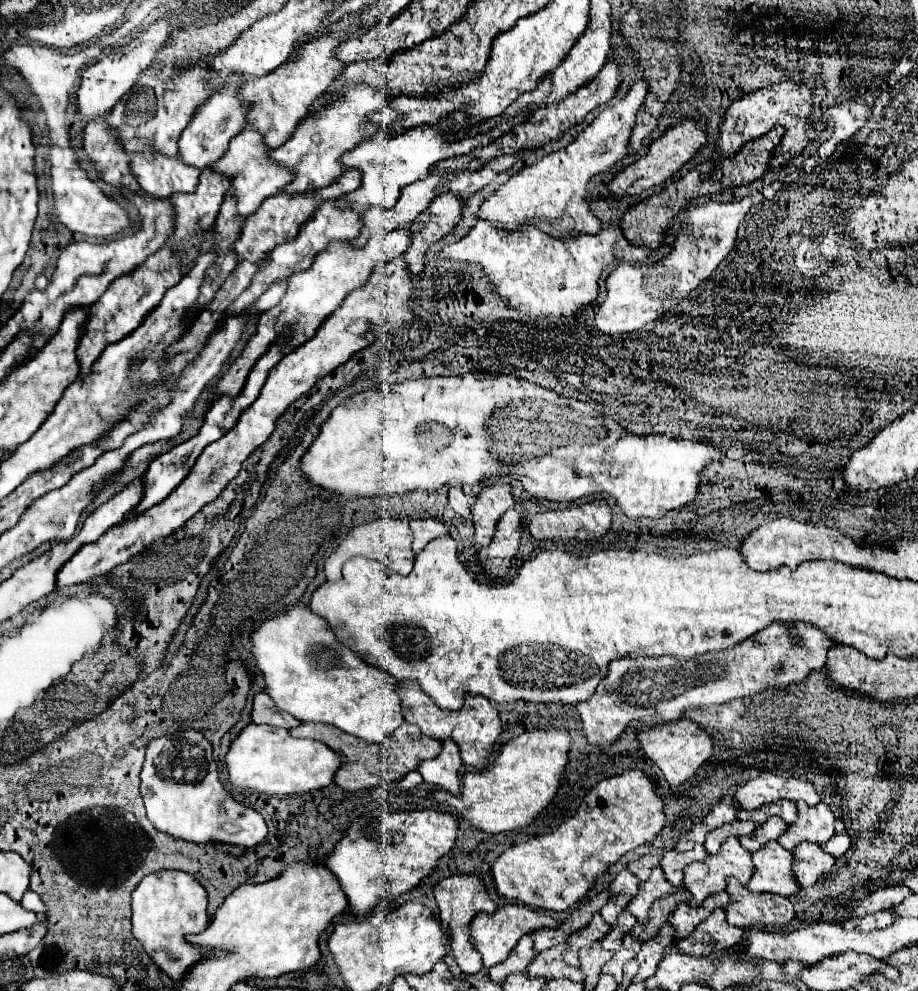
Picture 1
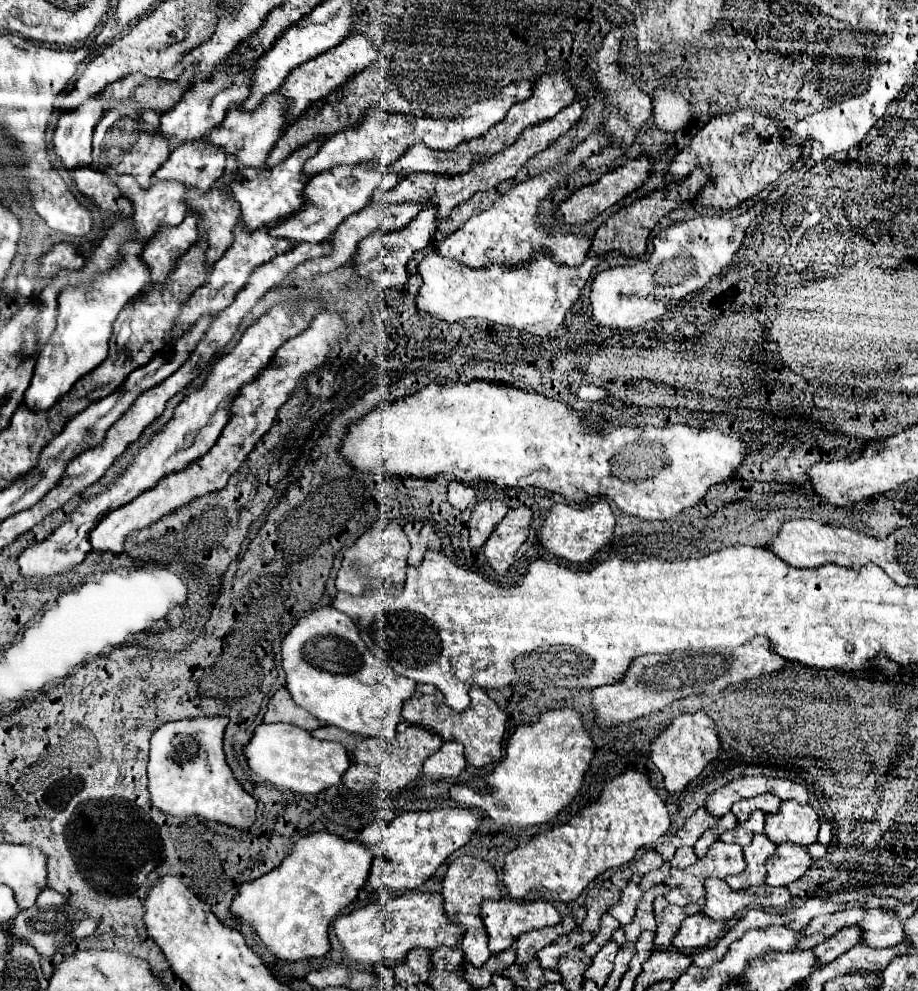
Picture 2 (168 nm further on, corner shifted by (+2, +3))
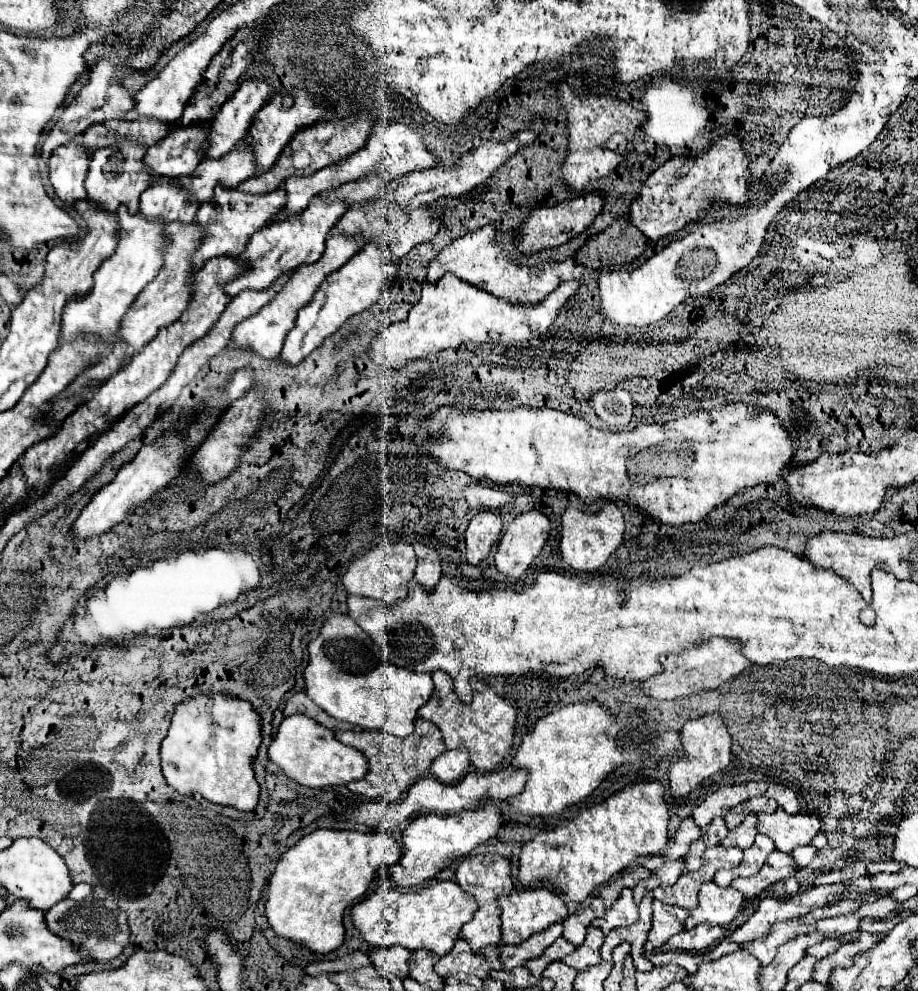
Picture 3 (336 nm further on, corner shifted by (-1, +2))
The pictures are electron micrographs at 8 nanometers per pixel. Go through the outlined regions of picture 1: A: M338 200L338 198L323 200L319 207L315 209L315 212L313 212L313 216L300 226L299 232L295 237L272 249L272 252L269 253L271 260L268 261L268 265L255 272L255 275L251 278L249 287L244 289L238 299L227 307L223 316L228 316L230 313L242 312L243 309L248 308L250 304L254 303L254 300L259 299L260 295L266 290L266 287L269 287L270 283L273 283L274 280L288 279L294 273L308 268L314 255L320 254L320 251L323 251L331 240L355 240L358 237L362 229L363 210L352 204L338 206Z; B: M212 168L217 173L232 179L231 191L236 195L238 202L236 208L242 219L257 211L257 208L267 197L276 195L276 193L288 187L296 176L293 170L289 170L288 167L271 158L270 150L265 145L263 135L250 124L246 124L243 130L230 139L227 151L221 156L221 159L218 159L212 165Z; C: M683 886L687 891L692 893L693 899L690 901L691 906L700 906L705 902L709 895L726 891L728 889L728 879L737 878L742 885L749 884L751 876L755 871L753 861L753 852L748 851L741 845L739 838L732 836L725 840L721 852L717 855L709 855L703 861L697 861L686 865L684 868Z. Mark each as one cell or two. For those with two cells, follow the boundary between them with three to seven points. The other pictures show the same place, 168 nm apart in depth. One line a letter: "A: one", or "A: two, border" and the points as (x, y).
A: one
B: one
C: one

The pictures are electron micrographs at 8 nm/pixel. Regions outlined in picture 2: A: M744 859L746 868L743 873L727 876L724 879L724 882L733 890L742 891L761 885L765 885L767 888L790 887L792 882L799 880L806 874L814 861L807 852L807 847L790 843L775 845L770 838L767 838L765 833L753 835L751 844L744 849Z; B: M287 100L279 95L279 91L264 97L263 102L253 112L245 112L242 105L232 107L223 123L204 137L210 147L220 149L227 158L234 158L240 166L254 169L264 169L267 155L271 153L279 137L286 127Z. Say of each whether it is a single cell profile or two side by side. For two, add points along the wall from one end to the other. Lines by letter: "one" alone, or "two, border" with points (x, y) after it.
A: two, border (777, 845), (765, 860), (766, 874), (763, 881), (764, 884)
B: one

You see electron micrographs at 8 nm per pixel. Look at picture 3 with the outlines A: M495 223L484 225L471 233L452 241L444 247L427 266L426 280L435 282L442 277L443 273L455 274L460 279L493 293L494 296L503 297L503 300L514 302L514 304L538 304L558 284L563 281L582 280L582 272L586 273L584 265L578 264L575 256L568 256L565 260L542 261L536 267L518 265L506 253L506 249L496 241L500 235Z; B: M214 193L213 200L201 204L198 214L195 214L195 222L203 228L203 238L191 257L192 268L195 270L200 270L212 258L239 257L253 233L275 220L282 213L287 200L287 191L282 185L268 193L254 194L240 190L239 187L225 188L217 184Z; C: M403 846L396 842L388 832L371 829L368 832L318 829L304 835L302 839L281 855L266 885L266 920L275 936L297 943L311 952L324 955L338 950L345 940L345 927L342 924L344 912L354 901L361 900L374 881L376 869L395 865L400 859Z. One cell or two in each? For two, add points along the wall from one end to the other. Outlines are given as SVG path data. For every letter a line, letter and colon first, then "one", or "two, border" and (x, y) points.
A: one
B: one
C: one

